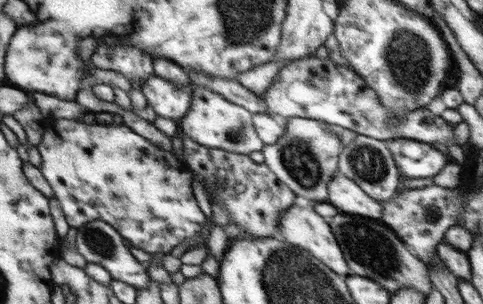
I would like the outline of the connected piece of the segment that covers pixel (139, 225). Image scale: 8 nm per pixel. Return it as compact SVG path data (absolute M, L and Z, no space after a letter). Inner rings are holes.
M50 116L41 123L45 133L37 148L43 157L41 171L55 191L55 197L72 227L79 229L84 224L104 220L117 227L134 246L153 254L172 253L174 247L184 245L188 239L202 237L202 231L208 225L208 217L194 195L194 179L189 165L177 159L174 153L161 149L124 123L92 125L72 119L68 119L68 125L60 125L62 121L56 125L52 123L56 123L56 118Z

